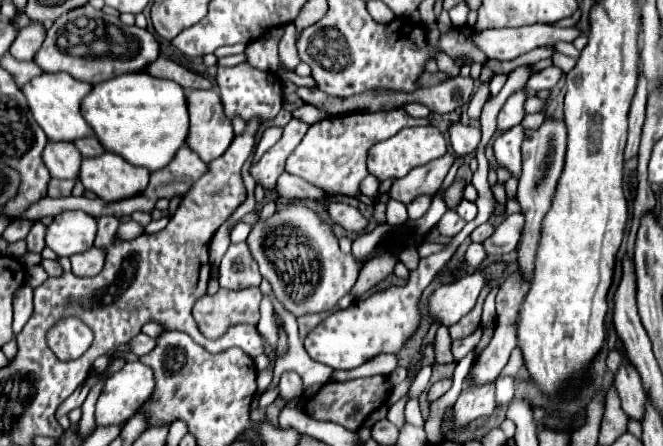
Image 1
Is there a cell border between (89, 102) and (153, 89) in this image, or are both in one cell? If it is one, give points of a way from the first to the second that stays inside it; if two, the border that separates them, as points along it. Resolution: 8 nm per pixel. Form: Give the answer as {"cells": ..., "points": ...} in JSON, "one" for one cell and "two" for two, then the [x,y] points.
{"cells":"one","points":[[112,86],[134,98]]}

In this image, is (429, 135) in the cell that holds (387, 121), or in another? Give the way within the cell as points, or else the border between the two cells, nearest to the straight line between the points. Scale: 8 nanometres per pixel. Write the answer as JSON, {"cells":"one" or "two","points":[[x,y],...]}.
{"cells":"two","points":[[369,175],[367,169],[369,151],[378,142],[389,140],[400,130],[407,127],[432,125]]}

